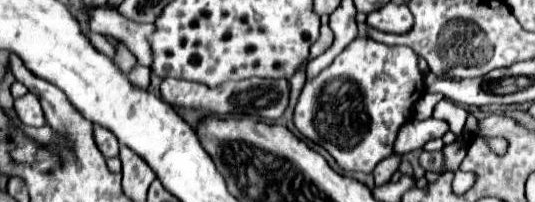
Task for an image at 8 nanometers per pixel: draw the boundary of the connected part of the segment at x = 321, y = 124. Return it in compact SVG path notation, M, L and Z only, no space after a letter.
M355 38L325 70L315 78L307 80L295 110L293 122L295 128L315 144L321 144L347 172L365 172L371 174L375 166L393 154L393 142L399 128L411 120L413 104L425 94L423 74L417 68L417 54L407 46L387 46L379 44L373 38Z

